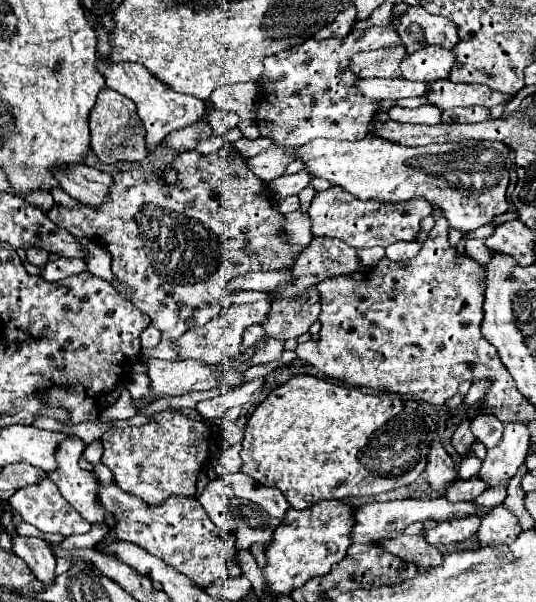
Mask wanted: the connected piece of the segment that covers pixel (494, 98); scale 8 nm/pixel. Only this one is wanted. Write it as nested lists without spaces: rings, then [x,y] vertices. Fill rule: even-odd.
[[[434,81],[430,83],[432,91],[426,95],[438,109],[452,109],[452,107],[496,107],[514,99],[514,95],[490,91],[488,85],[456,85],[452,81]]]

